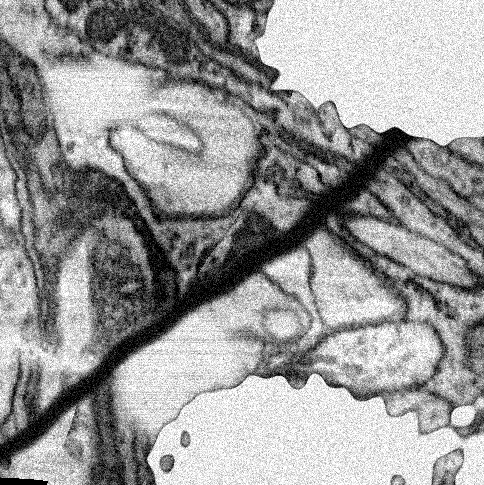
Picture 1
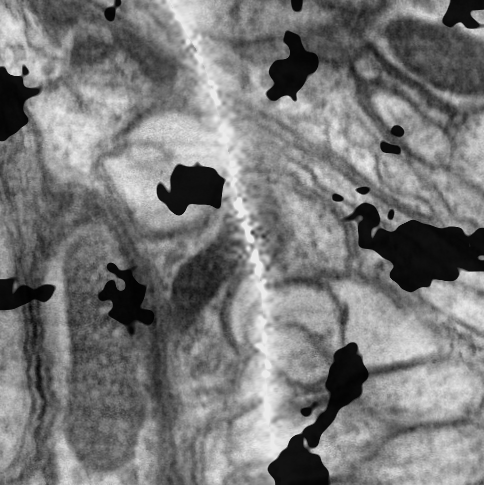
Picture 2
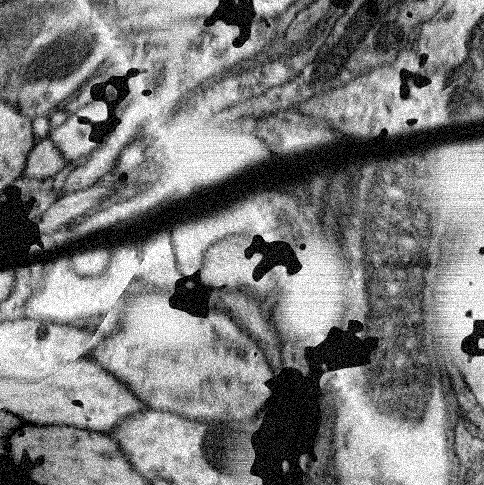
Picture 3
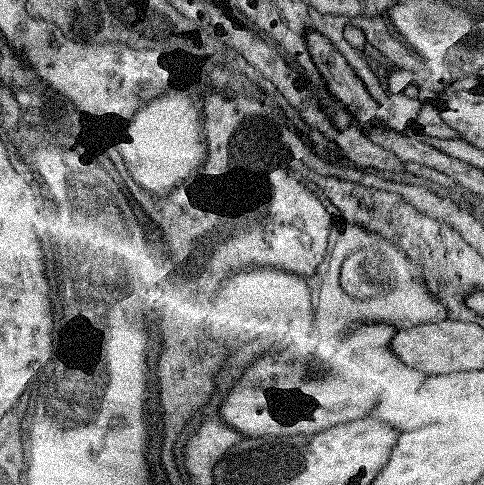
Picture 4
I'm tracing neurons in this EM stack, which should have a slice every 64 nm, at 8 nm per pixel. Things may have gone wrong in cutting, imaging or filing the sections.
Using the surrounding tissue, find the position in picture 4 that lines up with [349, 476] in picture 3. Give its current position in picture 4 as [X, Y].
[123, 484]

